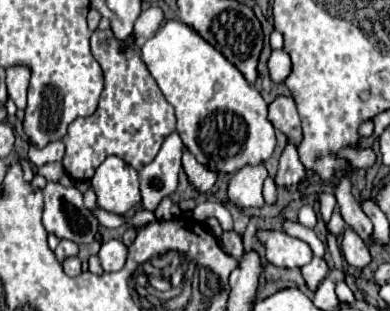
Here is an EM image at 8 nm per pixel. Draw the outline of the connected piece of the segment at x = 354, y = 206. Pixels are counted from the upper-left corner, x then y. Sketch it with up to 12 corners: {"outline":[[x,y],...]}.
{"outline":[[350,179],[336,185],[342,219],[366,243],[372,223],[350,193]]}

